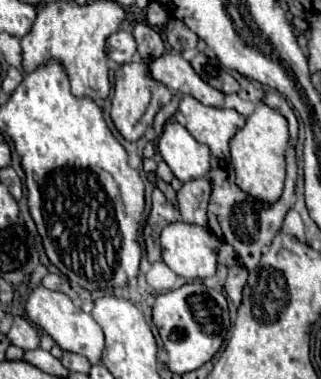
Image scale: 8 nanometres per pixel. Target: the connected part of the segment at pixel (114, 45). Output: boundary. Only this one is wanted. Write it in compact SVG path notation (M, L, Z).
M118 31L108 39L108 57L116 63L130 63L136 53L136 41L132 33Z

